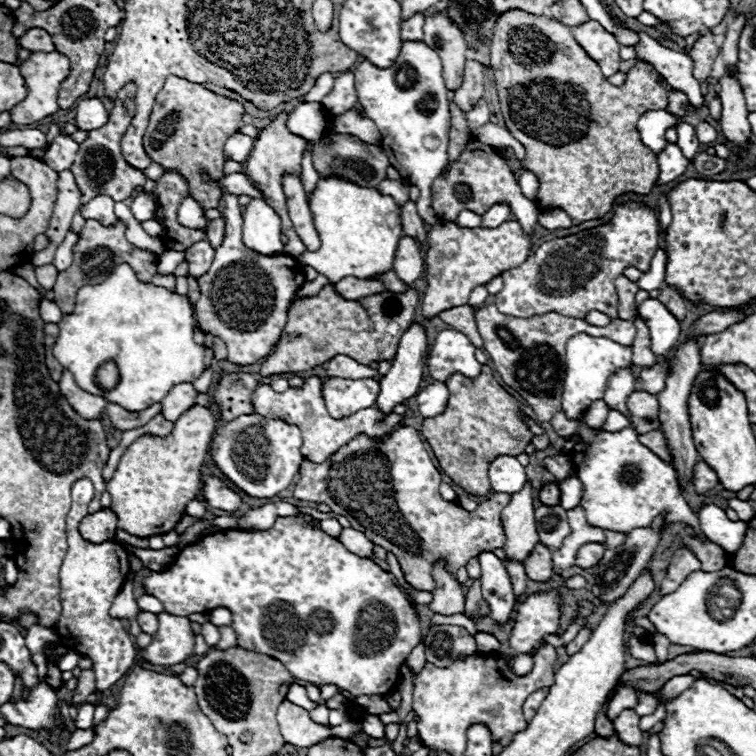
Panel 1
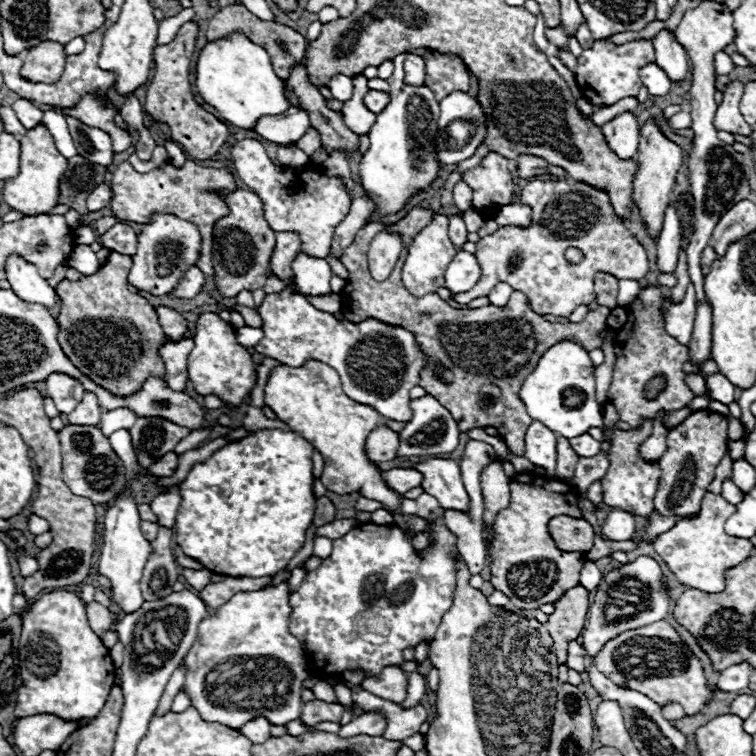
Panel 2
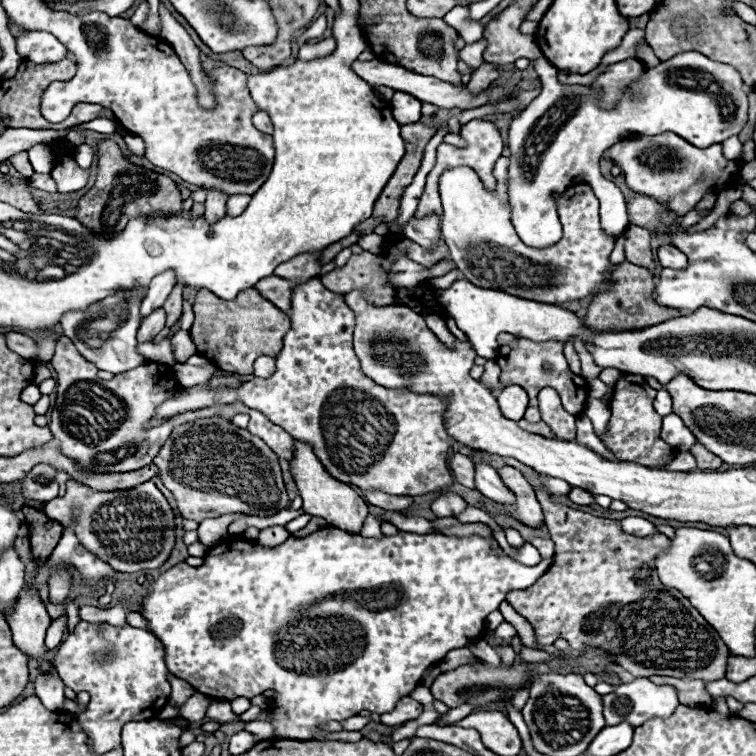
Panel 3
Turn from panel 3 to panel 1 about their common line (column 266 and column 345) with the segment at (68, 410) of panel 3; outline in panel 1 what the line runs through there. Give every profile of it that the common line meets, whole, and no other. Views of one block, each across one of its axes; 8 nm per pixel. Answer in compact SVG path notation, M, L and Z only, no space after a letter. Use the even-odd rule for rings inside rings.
M312 376L308 378L300 388L288 388L286 392L274 392L268 384L262 384L254 390L252 394L252 406L254 412L266 418L282 418L288 424L294 424L300 428L304 444L302 444L302 454L310 462L326 462L338 448L354 440L358 434L366 436L382 436L386 434L394 424L398 424L398 414L390 414L384 422L380 422L382 414L374 408L366 408L362 412L356 412L354 416L346 420L334 420L326 412L324 400L322 400L322 382L320 378Z

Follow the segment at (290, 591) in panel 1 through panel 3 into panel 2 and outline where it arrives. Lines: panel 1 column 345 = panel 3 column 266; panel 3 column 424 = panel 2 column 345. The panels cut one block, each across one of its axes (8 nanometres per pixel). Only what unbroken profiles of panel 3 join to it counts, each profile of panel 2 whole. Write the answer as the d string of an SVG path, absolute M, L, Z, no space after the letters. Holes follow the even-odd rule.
M420 516L410 518L408 532L404 532L398 524L362 524L334 540L332 546L330 558L326 558L318 570L308 572L300 588L290 596L290 632L298 636L300 642L306 642L312 652L316 652L308 660L312 674L320 678L336 678L346 670L364 670L370 678L382 672L386 666L402 664L402 652L406 648L414 648L422 640L430 644L442 614L452 606L452 596L456 590L456 558L460 558L460 552L456 546L456 536L446 528L446 524L426 522ZM428 524L430 548L416 552L412 546L412 536L428 530Z

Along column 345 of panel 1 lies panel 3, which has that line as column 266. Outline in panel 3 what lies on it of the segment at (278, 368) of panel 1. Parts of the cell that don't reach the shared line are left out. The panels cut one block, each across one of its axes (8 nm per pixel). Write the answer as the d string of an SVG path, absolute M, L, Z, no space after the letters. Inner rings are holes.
M202 288L194 300L194 314L196 320L190 328L190 334L198 354L214 360L214 364L226 372L250 374L250 368L258 356L276 356L282 350L282 338L290 330L288 314L262 298L256 288L240 292L234 300L222 300Z

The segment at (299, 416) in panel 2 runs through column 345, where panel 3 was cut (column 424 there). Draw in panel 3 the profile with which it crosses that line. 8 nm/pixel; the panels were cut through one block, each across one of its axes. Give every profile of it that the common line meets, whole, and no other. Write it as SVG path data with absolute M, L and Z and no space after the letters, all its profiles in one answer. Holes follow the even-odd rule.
M316 276L294 286L290 318L292 328L284 336L282 356L276 356L278 370L270 378L254 378L238 390L210 390L208 384L186 388L182 396L158 408L156 418L206 408L216 402L240 400L282 426L294 440L308 442L336 480L362 490L378 488L398 496L448 490L452 484L448 452L456 442L444 426L448 400L404 388L382 388L364 376L352 348L354 312L344 306L340 294L326 290Z

